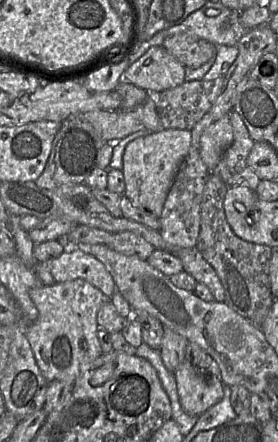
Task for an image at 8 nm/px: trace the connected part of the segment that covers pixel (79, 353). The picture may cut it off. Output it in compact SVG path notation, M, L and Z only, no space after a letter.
M82 279L55 282L52 285L38 283L37 286L29 290L29 296L38 311L38 317L27 325L25 335L43 377L47 382L58 380L74 385L79 376L80 367L103 354L97 337L99 329L97 313L100 306L109 299L98 288Z

